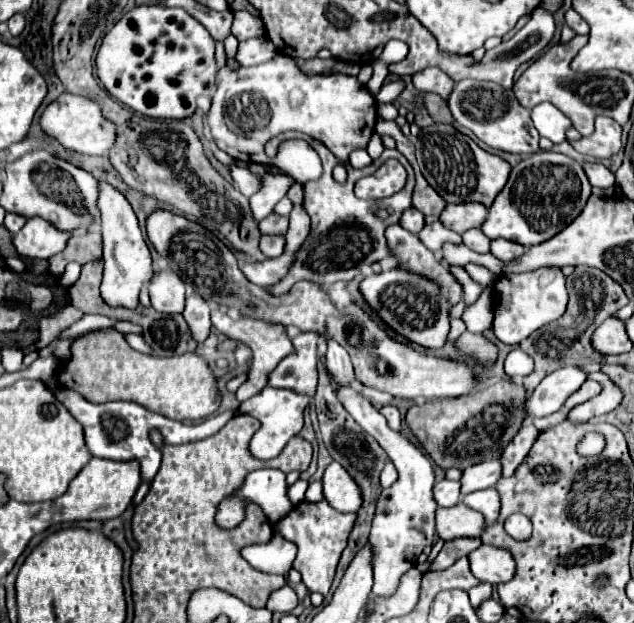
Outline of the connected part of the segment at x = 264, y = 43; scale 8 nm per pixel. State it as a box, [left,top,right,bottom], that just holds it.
[235,36,278,66]

